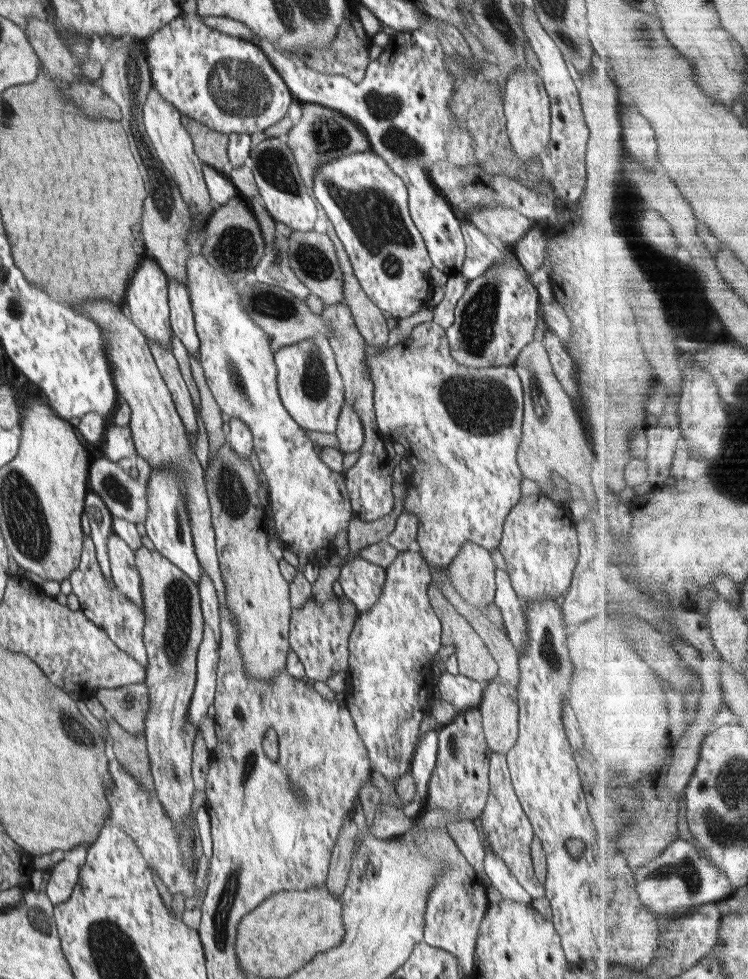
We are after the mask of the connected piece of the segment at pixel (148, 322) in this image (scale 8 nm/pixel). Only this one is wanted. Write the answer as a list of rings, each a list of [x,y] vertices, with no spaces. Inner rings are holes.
[[[142,253],[140,262],[134,268],[134,272],[130,274],[124,299],[130,310],[128,316],[134,322],[137,330],[140,330],[145,337],[147,343],[153,343],[171,351],[173,329],[169,319],[168,278],[158,262],[153,258],[148,258],[146,253]]]

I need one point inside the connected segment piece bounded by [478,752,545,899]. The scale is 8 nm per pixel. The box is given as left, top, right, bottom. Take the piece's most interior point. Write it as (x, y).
(508, 830)

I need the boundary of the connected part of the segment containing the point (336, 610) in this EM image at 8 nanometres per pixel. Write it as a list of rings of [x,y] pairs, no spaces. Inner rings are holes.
[[[346,594],[326,599],[318,606],[314,599],[301,608],[292,608],[290,617],[290,651],[286,659],[286,670],[298,679],[313,678],[327,681],[330,676],[349,668],[349,636],[358,618],[359,611]]]

